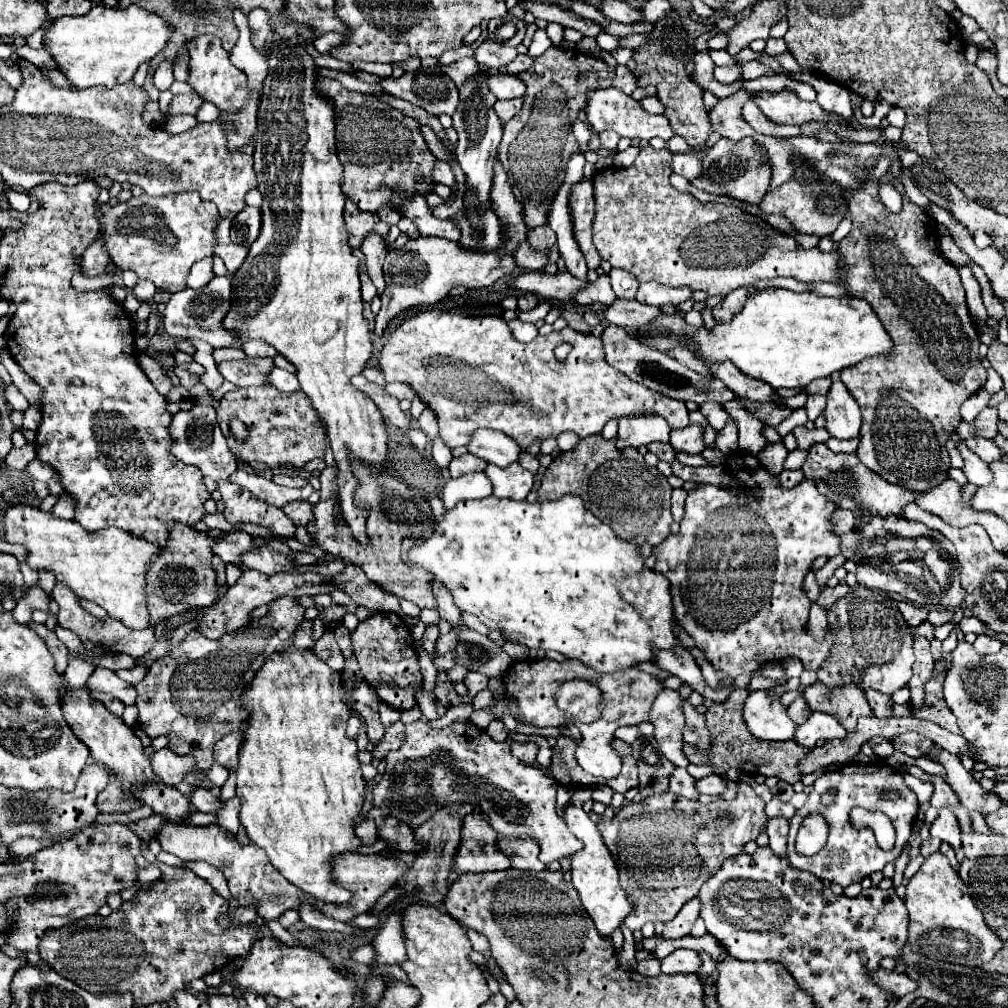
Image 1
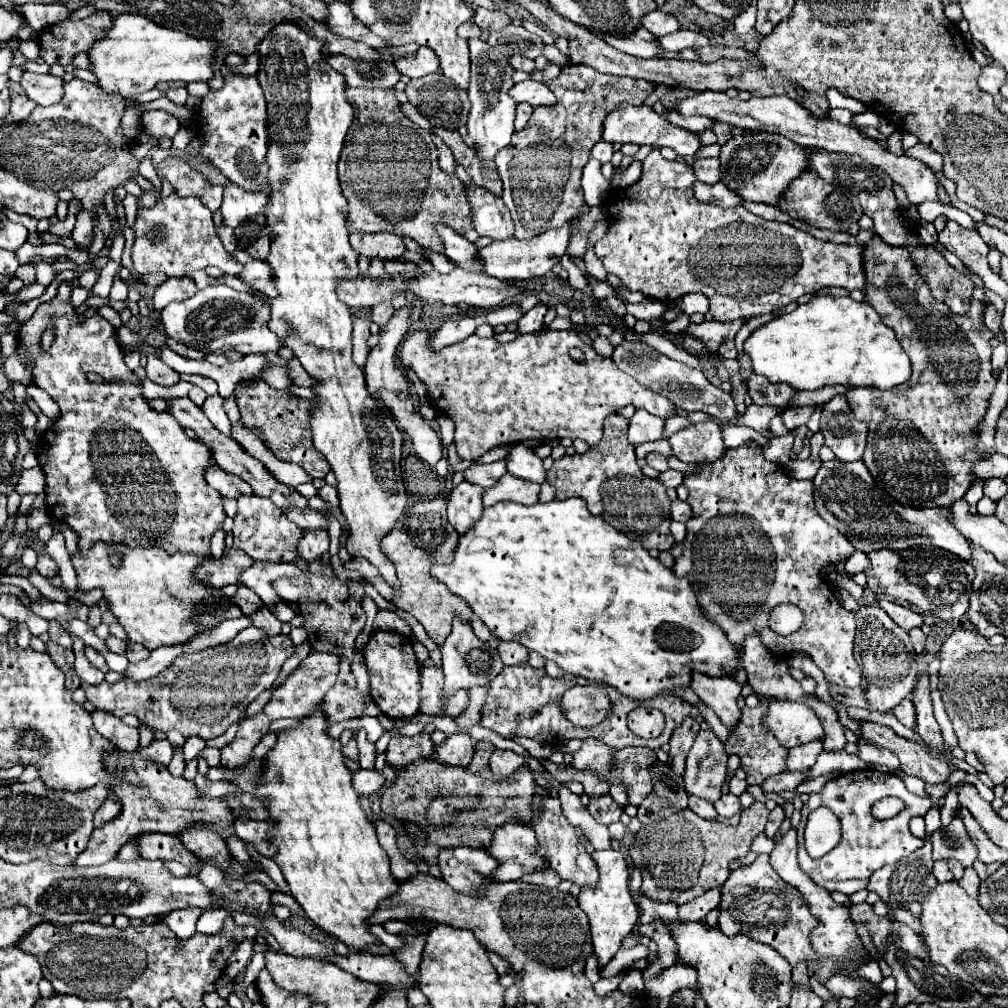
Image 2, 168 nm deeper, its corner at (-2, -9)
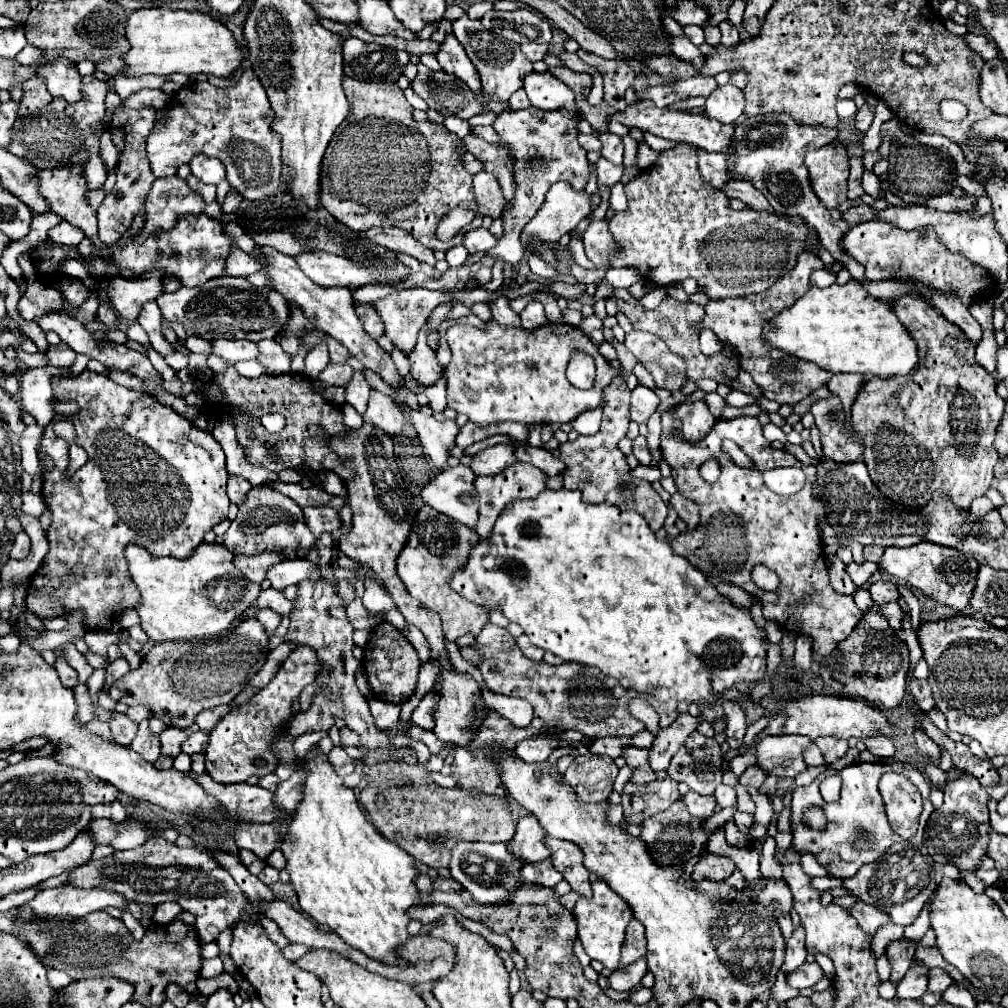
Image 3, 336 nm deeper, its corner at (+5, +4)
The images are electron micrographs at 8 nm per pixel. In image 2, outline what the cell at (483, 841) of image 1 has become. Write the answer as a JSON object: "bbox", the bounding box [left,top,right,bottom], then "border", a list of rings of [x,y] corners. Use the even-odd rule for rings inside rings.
{"bbox":[489,823,545,881],"border":[[[505,823],[495,829],[489,855],[499,861],[493,871],[493,881],[515,881],[525,873],[545,867],[545,859],[537,857],[537,839],[529,825]]]}

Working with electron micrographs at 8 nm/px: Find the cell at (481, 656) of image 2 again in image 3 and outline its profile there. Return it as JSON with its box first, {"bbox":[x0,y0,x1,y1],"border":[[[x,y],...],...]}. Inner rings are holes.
{"bbox":[410,690,434,730],"border":[[[434,690],[428,692],[422,698],[422,702],[418,704],[418,708],[412,712],[412,720],[410,722],[414,726],[424,728],[424,730],[432,730],[434,728],[434,716],[432,716],[432,712],[434,712]]]}

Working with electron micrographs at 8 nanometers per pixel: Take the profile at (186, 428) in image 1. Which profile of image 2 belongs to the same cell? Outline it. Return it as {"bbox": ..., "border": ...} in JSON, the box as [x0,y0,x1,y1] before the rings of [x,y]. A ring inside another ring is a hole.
{"bbox":[205,463,253,499],"border":[[[211,463],[205,469],[205,481],[217,489],[223,497],[231,497],[237,499],[241,493],[253,493],[253,489],[249,489],[249,485],[245,485],[245,481],[241,481],[237,475],[231,475],[227,471],[223,471],[219,465]]]}

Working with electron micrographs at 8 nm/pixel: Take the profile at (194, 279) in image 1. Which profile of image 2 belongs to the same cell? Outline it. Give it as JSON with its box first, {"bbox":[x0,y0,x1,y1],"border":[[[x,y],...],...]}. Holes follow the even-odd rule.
{"bbox":[153,277,197,313],"border":[[[171,277],[167,279],[161,287],[155,289],[155,295],[153,295],[153,307],[155,311],[159,313],[161,309],[165,309],[165,305],[173,303],[173,301],[185,301],[185,299],[191,299],[195,293],[197,293],[197,283],[191,279],[191,277]]]}

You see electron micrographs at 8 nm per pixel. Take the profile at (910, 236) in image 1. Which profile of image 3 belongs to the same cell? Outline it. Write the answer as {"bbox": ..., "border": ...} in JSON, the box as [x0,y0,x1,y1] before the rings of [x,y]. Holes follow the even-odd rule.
{"bbox":[852,294,1004,510],"border":[[[918,294],[902,296],[894,302],[894,312],[900,322],[908,328],[918,344],[918,370],[904,378],[872,378],[866,382],[852,406],[852,428],[860,436],[866,464],[872,482],[884,492],[886,498],[904,506],[926,506],[934,494],[950,496],[954,506],[970,510],[974,498],[980,498],[990,488],[994,478],[994,466],[998,452],[994,444],[996,426],[1004,414],[1004,400],[996,394],[996,382],[992,376],[976,364],[976,344],[966,340],[966,334],[926,304]]]}

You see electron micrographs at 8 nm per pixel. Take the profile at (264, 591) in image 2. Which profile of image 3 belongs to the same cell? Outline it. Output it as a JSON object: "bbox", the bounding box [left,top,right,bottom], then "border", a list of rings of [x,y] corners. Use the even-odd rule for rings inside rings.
{"bbox":[268,558,324,590],"border":[[[296,558],[296,560],[286,560],[286,564],[276,564],[268,572],[268,580],[272,582],[272,588],[284,590],[286,586],[298,586],[304,580],[324,580],[316,564],[310,564],[306,558]]]}

